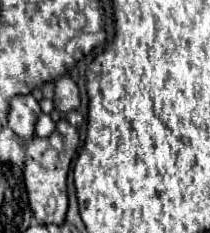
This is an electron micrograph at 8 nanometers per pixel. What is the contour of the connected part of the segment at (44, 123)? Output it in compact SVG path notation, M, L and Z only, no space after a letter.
M42 114L42 116L38 118L38 124L36 124L36 136L46 138L46 136L50 136L50 134L54 132L54 128L56 128L54 120L52 120L48 114Z

